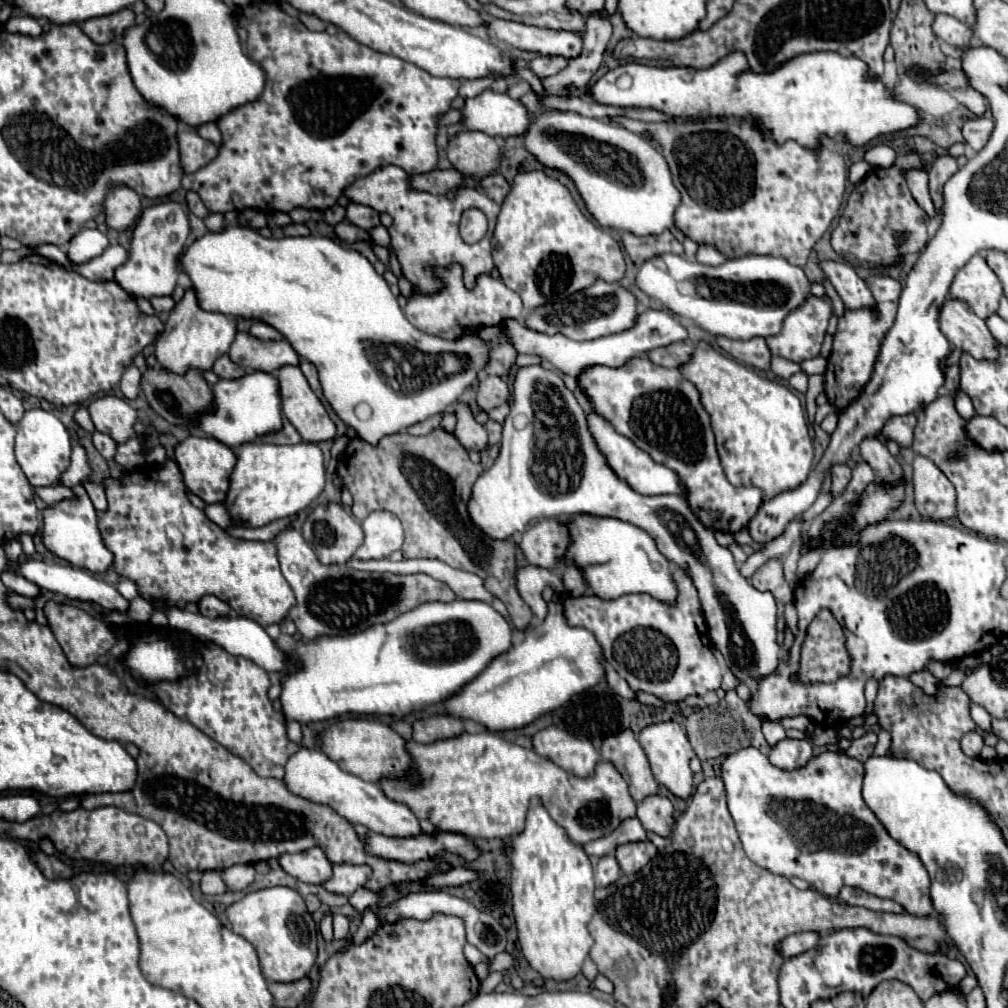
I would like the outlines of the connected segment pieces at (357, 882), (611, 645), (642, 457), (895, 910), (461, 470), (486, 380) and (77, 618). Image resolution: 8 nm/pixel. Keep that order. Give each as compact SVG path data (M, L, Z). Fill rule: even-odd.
M336 864L332 880L324 882L324 888L330 890L330 892L336 892L336 894L350 896L358 888L366 886L370 874L372 874L372 868L366 866L366 864L360 864L360 866L354 866L354 864Z
M678 566L670 570L678 590L674 604L660 602L650 594L628 594L616 600L602 600L594 594L578 598L566 596L562 604L568 626L590 630L602 646L606 664L610 664L632 690L678 702L688 696L704 696L710 690L718 690L722 684L722 666L714 654L714 644L708 636L698 592L690 576ZM626 632L632 632L632 640L618 640Z
M590 412L586 416L586 420L588 420L588 430L592 432L592 438L594 438L598 450L604 454L608 466L632 490L636 490L638 494L646 494L646 496L656 496L656 494L678 494L678 496L684 496L684 488L682 488L680 478L676 476L676 472L672 472L670 468L664 468L662 464L656 464L646 452L640 452L640 448L636 448L636 444L632 444L628 438L620 436L612 428L612 424L608 424L608 420L598 416L596 412Z
M842 888L838 898L850 906L862 906L874 912L892 912L892 914L902 914L904 908L894 902L894 900L882 900L878 896L872 896L860 888Z
M442 428L426 436L396 432L384 436L376 446L352 438L336 468L338 478L354 498L352 514L358 520L364 520L374 510L396 514L406 532L404 558L436 558L452 568L480 576L486 590L506 604L512 624L524 630L532 622L532 610L516 588L516 544L486 536L466 512L472 486L482 472L482 466L470 460L458 438Z
M482 376L478 386L478 406L488 412L500 404L504 404L510 396L508 384L500 376Z
M48 602L48 624L56 636L56 640L60 642L66 658L70 660L70 664L74 666L90 666L94 664L100 656L108 654L116 642L112 630L108 624L104 624L102 620L92 618L88 612L84 612L82 608L70 606L70 604L62 604L62 602Z

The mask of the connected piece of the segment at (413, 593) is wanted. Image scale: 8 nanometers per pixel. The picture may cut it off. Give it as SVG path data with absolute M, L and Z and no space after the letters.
M288 526L274 536L282 574L294 590L296 606L290 608L288 616L296 624L302 638L312 640L316 636L344 636L356 634L372 624L384 624L396 616L424 604L424 602L452 602L456 594L428 574L390 574L390 572L360 572L346 566L324 566L318 562L312 548L306 544L302 534Z

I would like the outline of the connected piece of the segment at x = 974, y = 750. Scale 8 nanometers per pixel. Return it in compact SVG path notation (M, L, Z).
M968 732L962 740L960 740L960 746L962 746L962 752L966 756L980 756L980 750L984 748L984 740L978 732Z

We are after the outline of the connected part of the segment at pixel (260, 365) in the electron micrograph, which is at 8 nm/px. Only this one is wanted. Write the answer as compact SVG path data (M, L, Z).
M248 332L236 334L236 340L232 342L228 354L238 366L242 366L248 372L260 370L270 374L286 364L298 366L298 360L300 360L288 340L264 342L250 336Z

